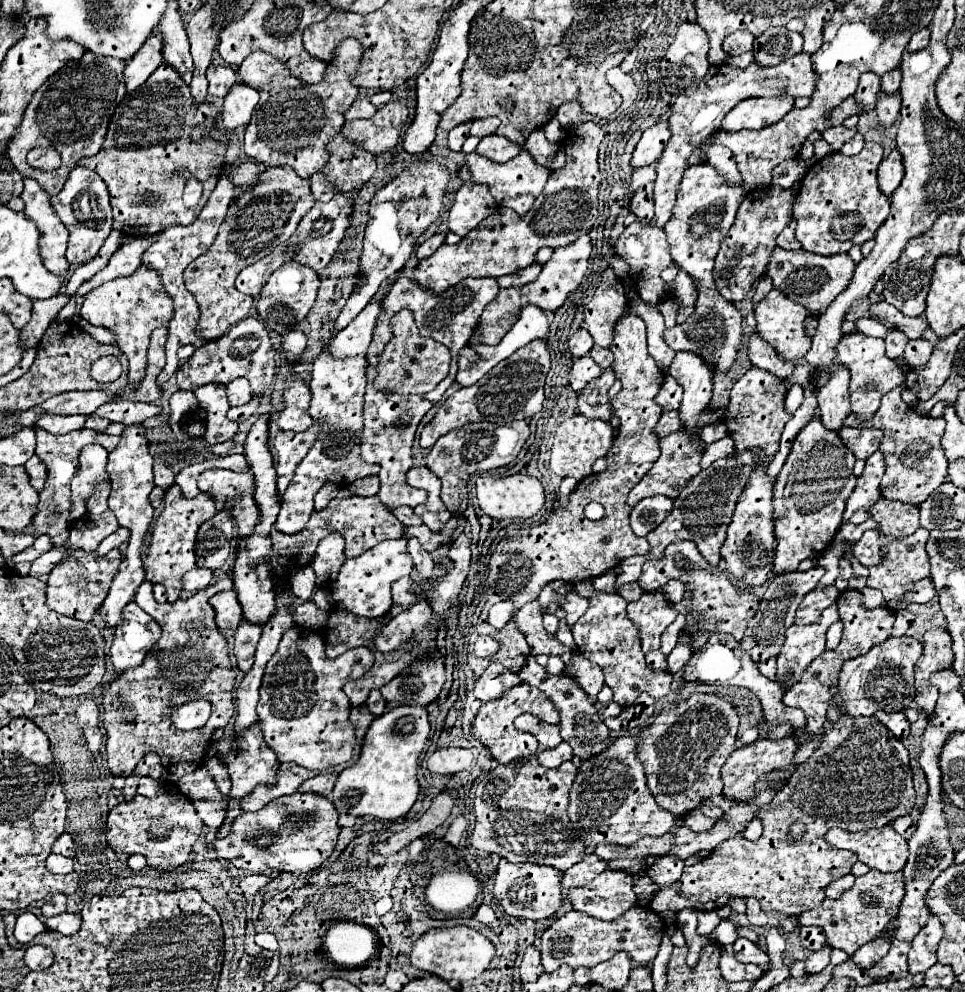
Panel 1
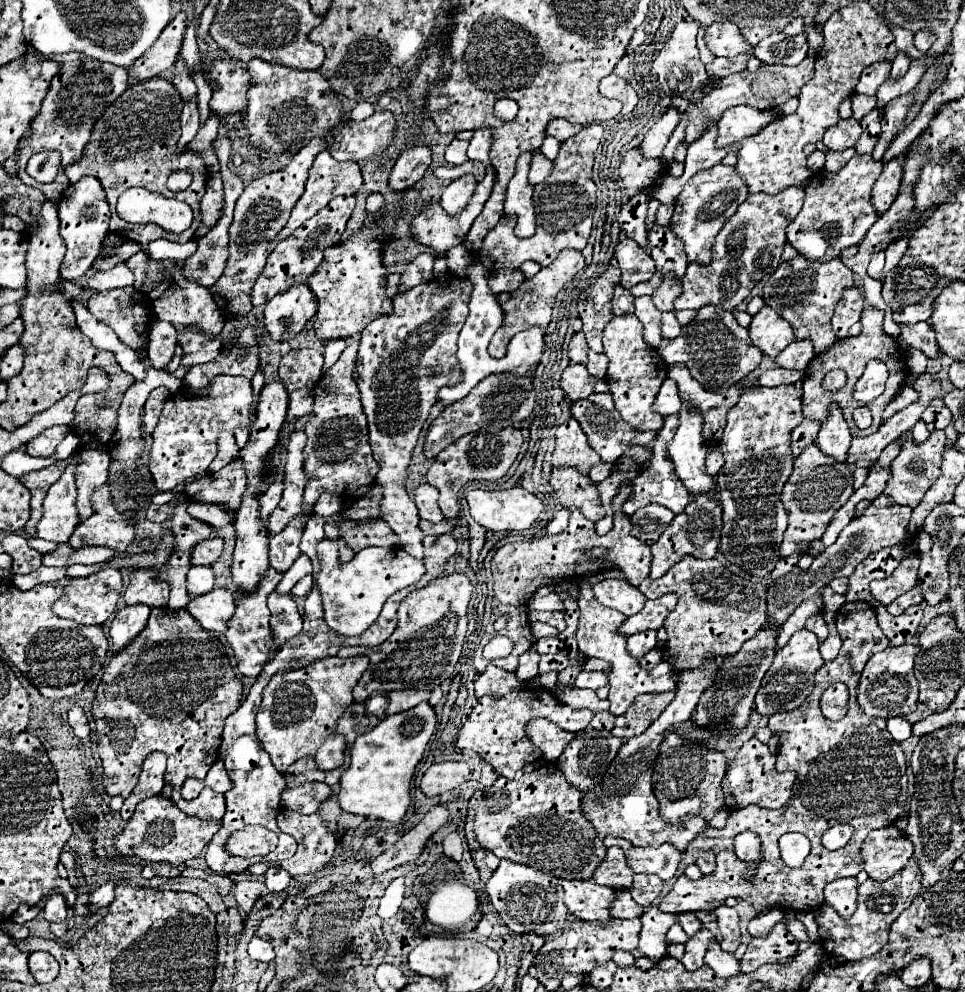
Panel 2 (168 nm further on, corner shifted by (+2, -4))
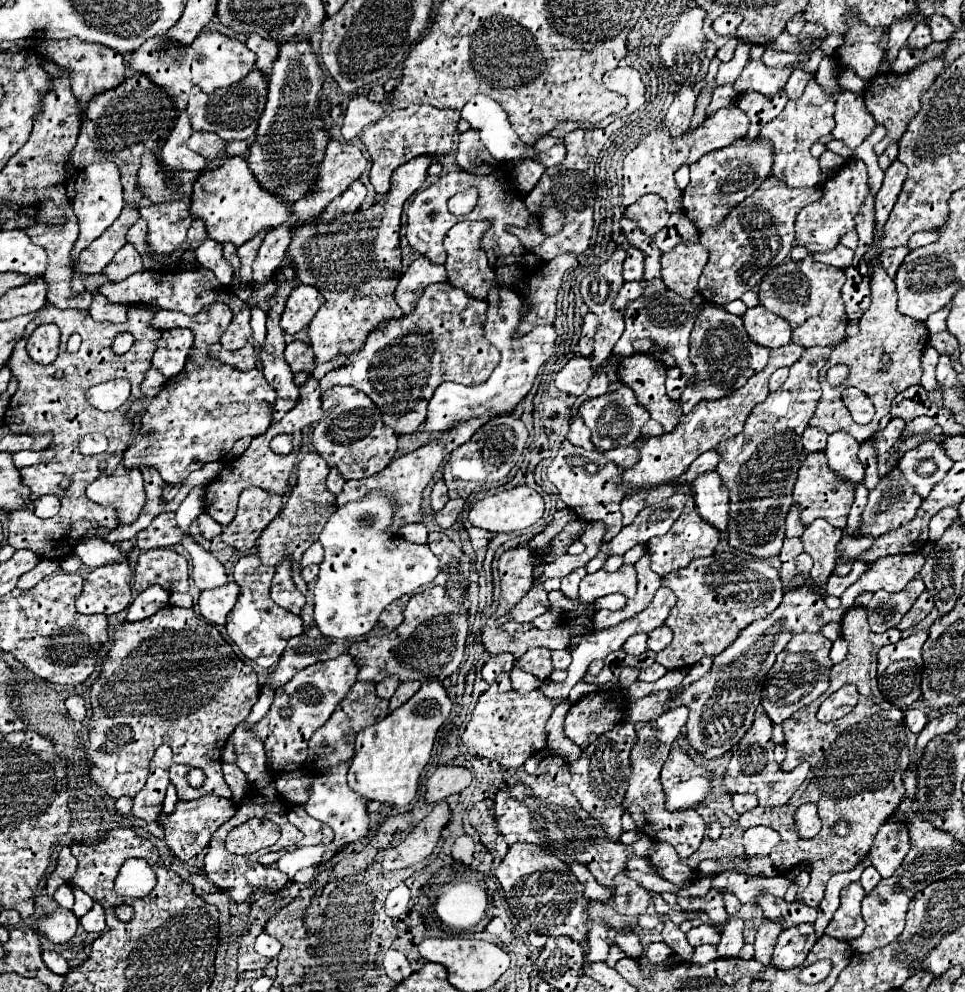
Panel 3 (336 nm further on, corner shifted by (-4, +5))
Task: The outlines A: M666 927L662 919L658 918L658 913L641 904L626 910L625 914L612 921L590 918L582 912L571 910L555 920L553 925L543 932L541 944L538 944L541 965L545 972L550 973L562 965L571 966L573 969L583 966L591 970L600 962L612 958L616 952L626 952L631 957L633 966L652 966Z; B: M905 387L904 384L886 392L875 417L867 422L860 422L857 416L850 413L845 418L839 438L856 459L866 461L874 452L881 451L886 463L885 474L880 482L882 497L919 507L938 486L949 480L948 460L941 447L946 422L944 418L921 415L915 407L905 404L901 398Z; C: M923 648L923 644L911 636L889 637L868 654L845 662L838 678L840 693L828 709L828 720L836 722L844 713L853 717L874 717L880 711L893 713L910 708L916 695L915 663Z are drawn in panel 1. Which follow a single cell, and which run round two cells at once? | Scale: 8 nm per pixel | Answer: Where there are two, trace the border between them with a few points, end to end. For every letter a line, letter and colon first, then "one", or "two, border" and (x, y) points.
A: one
B: two, border (844, 427), (871, 426), (881, 428), (883, 436), (878, 445), (879, 450)
C: one

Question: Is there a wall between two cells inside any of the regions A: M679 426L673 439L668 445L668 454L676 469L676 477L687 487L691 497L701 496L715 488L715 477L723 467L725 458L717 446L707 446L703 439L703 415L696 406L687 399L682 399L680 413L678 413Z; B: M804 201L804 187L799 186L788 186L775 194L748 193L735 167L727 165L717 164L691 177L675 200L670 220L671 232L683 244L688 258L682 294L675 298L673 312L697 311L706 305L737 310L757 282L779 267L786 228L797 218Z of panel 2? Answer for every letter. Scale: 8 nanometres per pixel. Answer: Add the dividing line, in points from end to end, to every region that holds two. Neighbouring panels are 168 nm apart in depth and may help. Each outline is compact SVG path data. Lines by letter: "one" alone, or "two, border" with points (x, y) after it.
A: two, border (709, 446), (705, 454), (704, 467), (714, 478)
B: two, border (748, 193), (714, 237), (710, 261), (704, 266), (693, 262), (688, 263)

